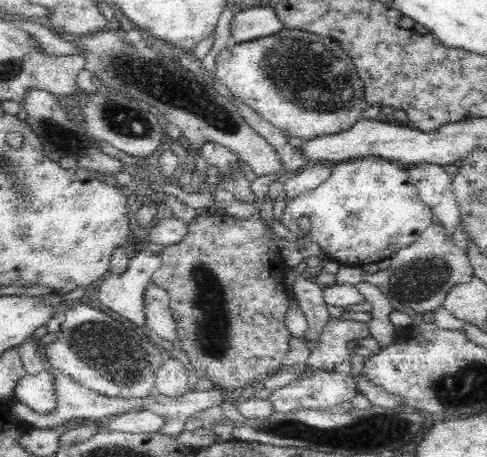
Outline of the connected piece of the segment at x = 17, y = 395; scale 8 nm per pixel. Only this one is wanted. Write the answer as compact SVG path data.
M47 367L40 374L24 375L16 383L13 398L36 414L52 414L58 401L53 374L54 370Z

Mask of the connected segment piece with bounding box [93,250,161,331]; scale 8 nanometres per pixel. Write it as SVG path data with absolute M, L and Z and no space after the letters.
M140 251L132 257L122 274L112 274L97 288L93 296L110 310L118 313L120 317L142 327L146 331L146 320L144 311L144 290L146 285L152 281L152 275L159 269L161 259L159 254Z

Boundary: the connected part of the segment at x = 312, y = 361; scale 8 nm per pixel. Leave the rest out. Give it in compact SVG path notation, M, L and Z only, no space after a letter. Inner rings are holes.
M331 318L321 332L318 342L311 343L310 356L305 366L316 366L332 370L338 363L348 360L352 352L348 344L371 336L370 328L364 322Z

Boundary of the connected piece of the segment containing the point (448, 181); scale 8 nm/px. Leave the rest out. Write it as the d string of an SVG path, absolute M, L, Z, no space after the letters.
M420 162L408 168L409 182L414 184L422 203L434 214L446 235L452 237L460 222L460 211L452 193L452 176L438 164Z

